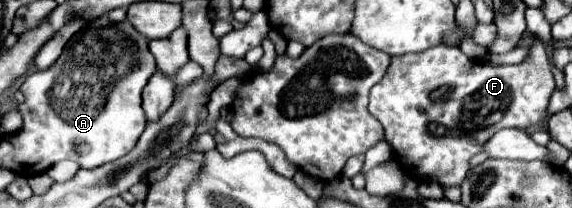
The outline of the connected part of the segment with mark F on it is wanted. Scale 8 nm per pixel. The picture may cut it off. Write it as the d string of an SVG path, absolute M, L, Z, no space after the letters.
M539 38L521 64L491 66L483 60L465 56L457 46L439 44L421 54L393 56L383 80L371 88L369 112L381 122L385 140L395 150L399 164L417 180L433 180L441 186L459 186L471 170L469 160L479 154L495 132L501 128L529 128L549 118L549 96L555 90L553 72L549 68L547 44Z

